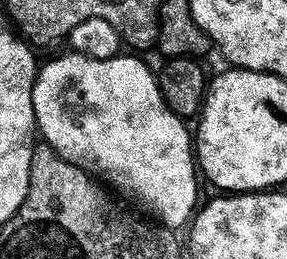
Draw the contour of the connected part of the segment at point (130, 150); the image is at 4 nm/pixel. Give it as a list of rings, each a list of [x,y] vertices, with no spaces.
[[[73,52],[67,55],[67,58],[58,58],[47,66],[45,63],[38,71],[34,86],[34,117],[41,137],[42,134],[46,137],[43,138],[45,145],[87,174],[102,174],[103,183],[111,182],[124,197],[139,202],[155,223],[175,232],[181,231],[181,226],[195,217],[200,206],[200,170],[196,165],[196,146],[191,131],[190,134],[186,131],[187,123],[183,119],[167,110],[155,71],[153,74],[138,56],[94,60]]]

